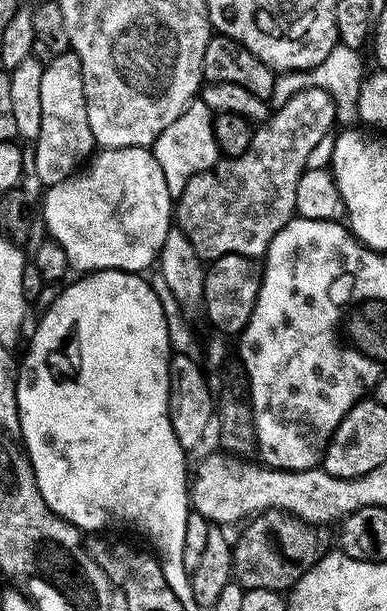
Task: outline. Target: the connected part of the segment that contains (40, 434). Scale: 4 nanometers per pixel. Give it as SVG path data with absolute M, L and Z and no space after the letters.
M103 270L82 275L74 284L66 283L60 289L58 297L45 312L40 313L37 329L29 340L29 349L25 352L25 361L20 361L17 374L17 409L19 410L19 436L25 439L23 451L29 457L29 465L37 479L39 490L55 510L67 522L80 528L85 534L101 534L105 528L134 528L142 532L153 543L152 551L161 562L161 569L167 578L167 586L178 591L186 583L187 573L183 566L183 537L187 534L187 518L191 511L189 502L189 486L191 472L185 469L186 449L179 446L179 438L175 438L175 430L171 430L171 418L168 414L169 376L168 365L171 349L168 336L167 318L164 317L163 306L152 290L150 281L144 275L123 270Z

